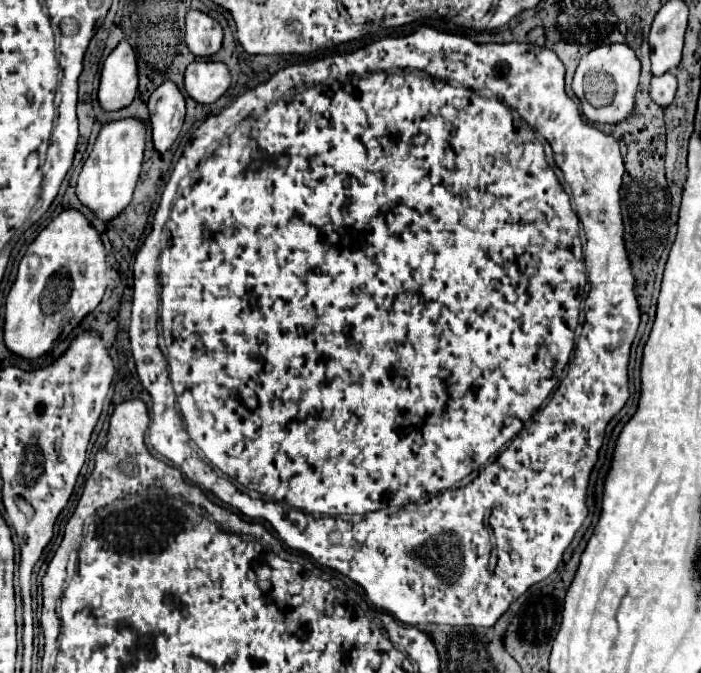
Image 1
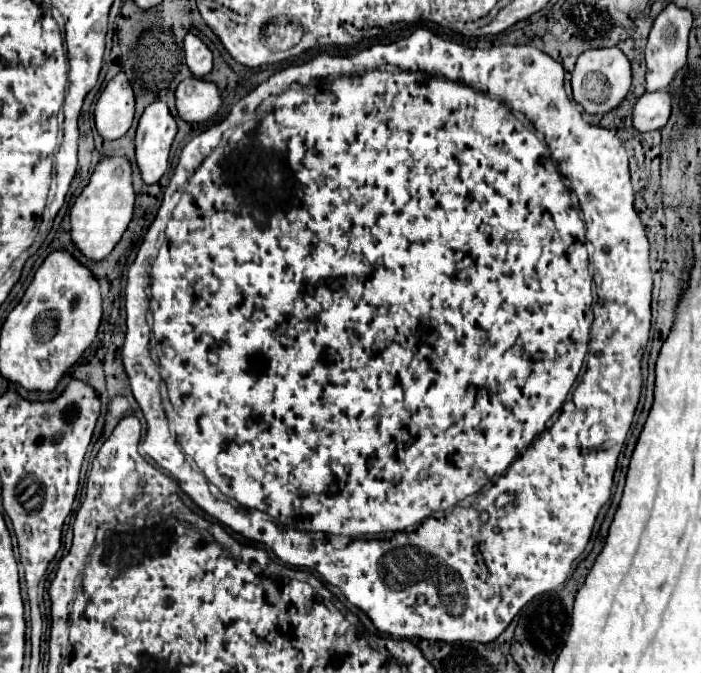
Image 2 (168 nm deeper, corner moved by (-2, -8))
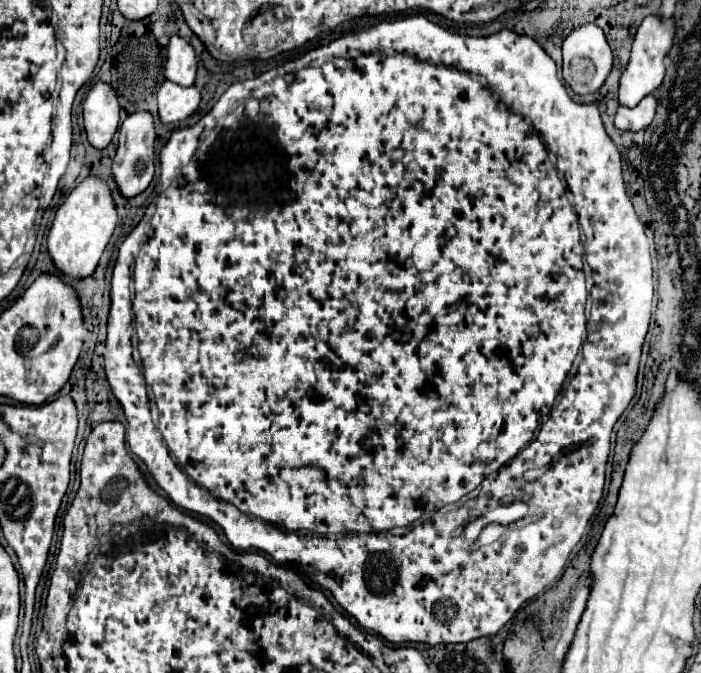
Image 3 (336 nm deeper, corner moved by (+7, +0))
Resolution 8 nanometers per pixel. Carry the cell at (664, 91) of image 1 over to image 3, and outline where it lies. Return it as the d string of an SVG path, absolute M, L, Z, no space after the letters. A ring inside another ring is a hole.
M646 95L636 107L618 107L614 125L618 129L642 131L652 123L654 111L656 111L656 97L654 95Z

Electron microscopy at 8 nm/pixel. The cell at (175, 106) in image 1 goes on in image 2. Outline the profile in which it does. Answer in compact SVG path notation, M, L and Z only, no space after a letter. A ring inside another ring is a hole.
M165 101L151 103L137 125L135 163L143 183L157 183L169 169L169 149L177 135L177 123Z

